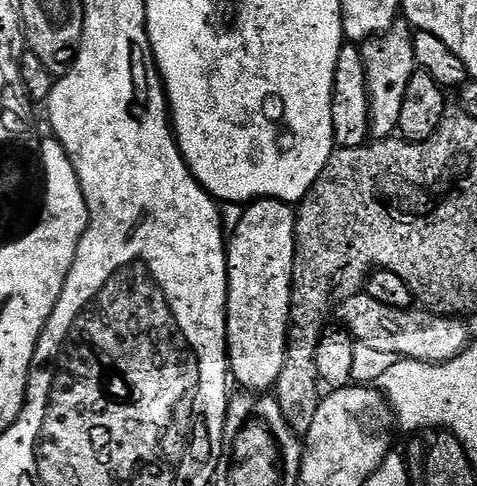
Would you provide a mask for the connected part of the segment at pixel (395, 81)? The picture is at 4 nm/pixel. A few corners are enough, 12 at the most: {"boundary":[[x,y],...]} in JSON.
{"boundary":[[392,30],[363,60],[370,135],[390,140],[415,77],[415,42]]}

